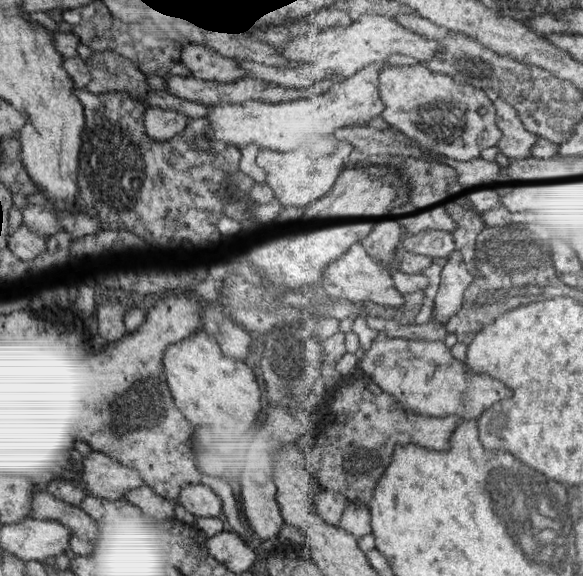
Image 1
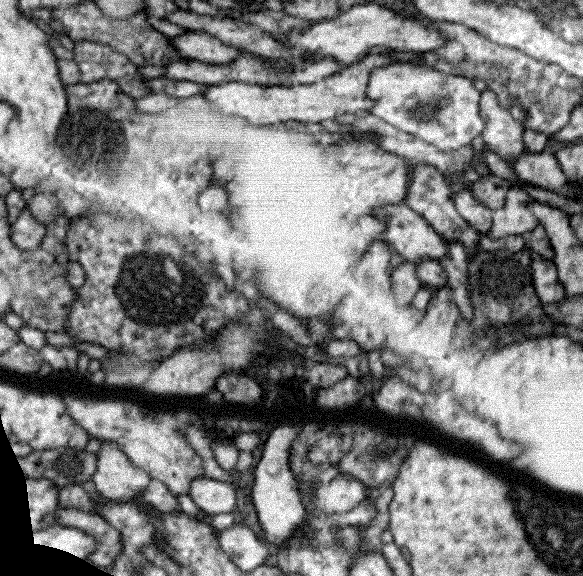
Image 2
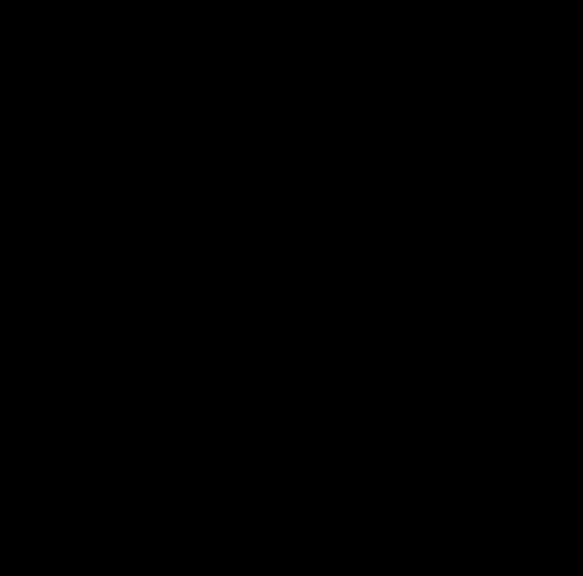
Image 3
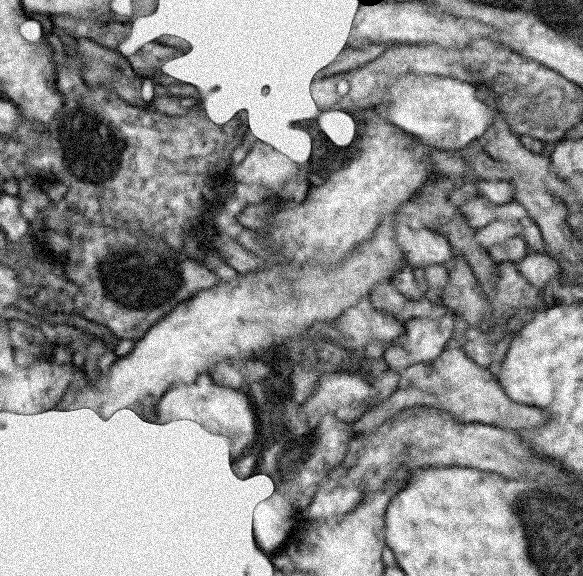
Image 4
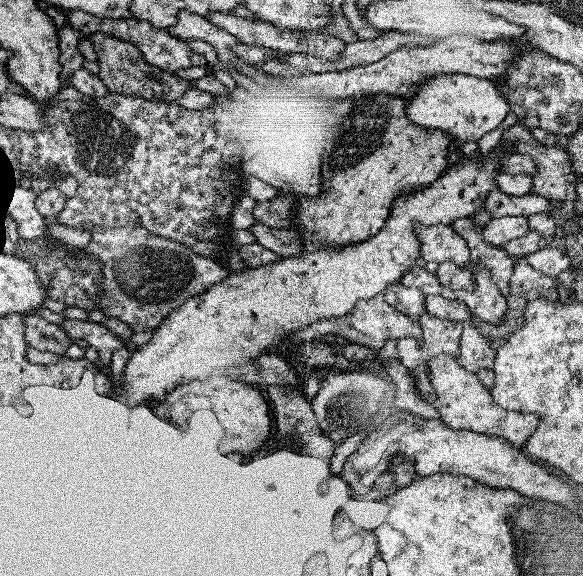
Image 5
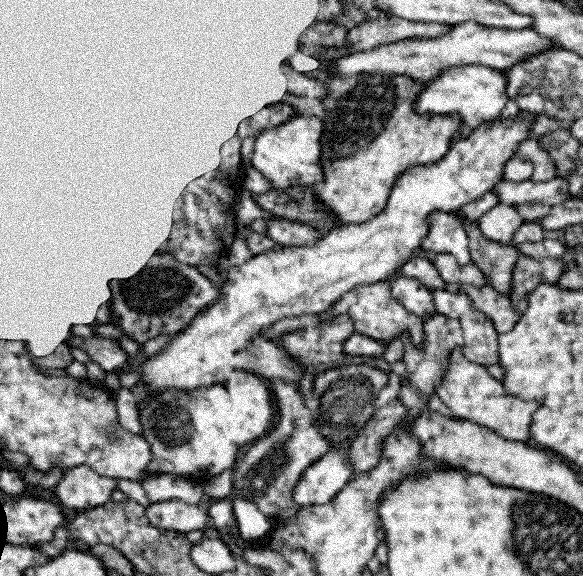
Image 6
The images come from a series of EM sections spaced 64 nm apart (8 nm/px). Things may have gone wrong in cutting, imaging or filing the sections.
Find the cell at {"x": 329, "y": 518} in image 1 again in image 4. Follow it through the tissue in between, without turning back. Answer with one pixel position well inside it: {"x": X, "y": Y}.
{"x": 335, "y": 498}

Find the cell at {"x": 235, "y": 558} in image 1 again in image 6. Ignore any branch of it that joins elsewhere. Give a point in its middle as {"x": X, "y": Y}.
{"x": 211, "y": 554}

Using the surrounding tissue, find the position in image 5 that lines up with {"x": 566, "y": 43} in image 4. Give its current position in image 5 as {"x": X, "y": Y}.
{"x": 579, "y": 37}

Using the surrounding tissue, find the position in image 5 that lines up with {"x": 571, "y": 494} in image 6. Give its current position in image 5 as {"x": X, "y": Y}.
{"x": 572, "y": 506}

